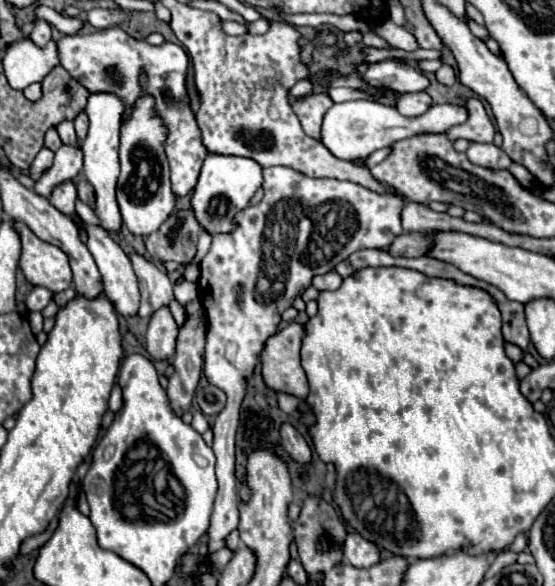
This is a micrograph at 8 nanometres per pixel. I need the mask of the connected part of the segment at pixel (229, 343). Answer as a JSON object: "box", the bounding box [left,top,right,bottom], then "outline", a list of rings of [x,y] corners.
{"box":[200,166,404,552],"outline":[[[288,166],[264,168],[264,198],[260,204],[240,210],[234,216],[236,228],[232,232],[222,232],[212,236],[212,246],[202,258],[200,268],[200,298],[210,320],[210,332],[206,334],[206,354],[204,354],[204,376],[210,384],[222,388],[228,396],[226,408],[216,416],[214,430],[214,454],[216,454],[216,476],[218,476],[218,496],[214,502],[214,512],[208,528],[210,552],[224,548],[222,536],[238,528],[238,480],[236,480],[236,428],[240,420],[240,406],[248,390],[248,380],[254,368],[260,366],[260,354],[270,336],[278,332],[282,312],[294,304],[296,296],[312,284],[312,278],[334,270],[350,254],[364,248],[386,250],[396,236],[402,234],[400,212],[404,208],[404,198],[392,192],[378,194],[360,184],[334,178],[310,178]]]}

